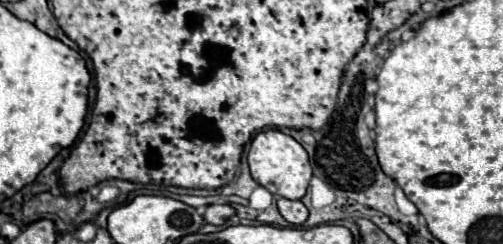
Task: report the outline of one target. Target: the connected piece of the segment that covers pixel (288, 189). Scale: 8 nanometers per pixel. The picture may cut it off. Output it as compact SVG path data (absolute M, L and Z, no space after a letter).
M278 129L260 131L252 139L250 151L248 151L248 165L256 183L260 183L272 195L284 197L284 199L302 199L312 179L312 167L304 147L296 139L292 139L290 135Z

